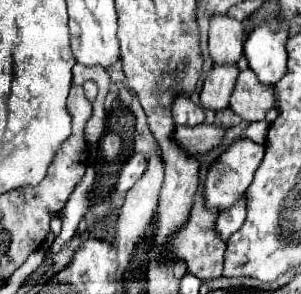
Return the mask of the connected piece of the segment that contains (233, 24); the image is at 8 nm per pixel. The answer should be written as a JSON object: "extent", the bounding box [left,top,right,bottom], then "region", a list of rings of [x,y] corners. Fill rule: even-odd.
{"extent":[208,16,244,64],"region":[[[218,16],[210,20],[210,40],[208,50],[214,64],[236,64],[242,58],[244,46],[244,28],[242,22],[232,18]]]}

